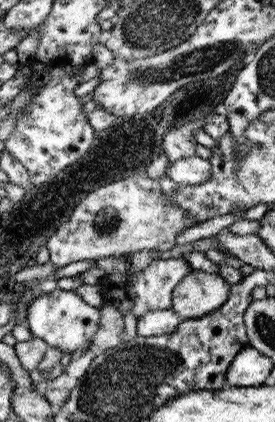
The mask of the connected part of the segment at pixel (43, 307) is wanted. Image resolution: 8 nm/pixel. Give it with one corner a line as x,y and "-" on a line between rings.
54,289
49,293
41,293
29,303
25,312
25,320
33,337
43,340
51,348
58,348
61,353
71,352
78,355
85,351
80,348
86,348
90,344
93,334
99,328
99,308
87,305
75,291

